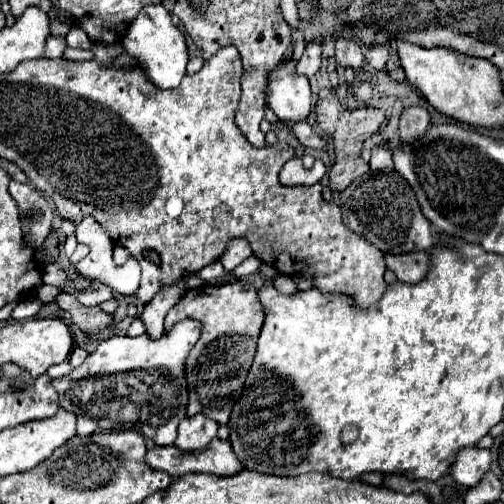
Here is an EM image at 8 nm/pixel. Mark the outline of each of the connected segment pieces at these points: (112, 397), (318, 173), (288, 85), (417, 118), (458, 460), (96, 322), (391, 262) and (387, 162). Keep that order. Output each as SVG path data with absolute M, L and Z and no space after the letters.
M187 318L177 322L157 340L147 338L147 334L137 338L111 336L103 340L79 368L53 380L61 406L77 416L97 420L103 430L135 430L151 438L157 446L171 446L175 442L179 420L183 420L187 408L183 362L187 360L191 346L199 340L201 330L201 322Z
M298 158L290 159L279 174L279 182L283 186L297 186L297 184L317 184L325 174L325 164L317 160L311 170L298 171Z
M295 58L281 60L271 76L267 74L265 86L265 104L281 120L299 122L305 120L311 112L311 90L309 80L301 74L295 74Z
M421 106L405 108L401 114L401 120L399 120L399 132L401 132L399 140L411 142L411 140L419 138L427 130L429 124L431 124L431 116L425 108L421 108Z
M477 446L461 448L449 468L449 474L455 478L455 482L461 482L463 486L475 486L481 476L489 470L491 456L489 450L481 450Z
M61 292L57 296L57 304L61 306L61 310L67 310L71 314L71 320L85 332L85 336L97 336L113 324L113 314L103 312L99 306L85 308L71 294Z
M407 252L407 254L385 254L385 264L395 272L401 282L419 282L427 274L427 252Z
M381 144L373 146L371 150L371 160L369 160L371 170L381 170L381 168L391 168L391 156L387 156L387 148L383 148Z

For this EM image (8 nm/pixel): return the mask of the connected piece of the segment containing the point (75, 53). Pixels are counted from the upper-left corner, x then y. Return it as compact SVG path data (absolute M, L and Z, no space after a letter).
M67 46L67 50L63 52L63 58L71 58L71 60L91 60L93 58L93 50L83 50L83 48L71 48L71 46Z

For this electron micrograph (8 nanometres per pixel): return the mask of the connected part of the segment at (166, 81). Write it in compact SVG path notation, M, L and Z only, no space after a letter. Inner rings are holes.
M145 6L135 22L127 28L127 34L123 36L123 48L137 58L137 62L145 68L151 82L155 82L159 88L177 88L181 84L181 78L185 76L185 66L189 60L187 54L187 42L183 32L179 32L173 22L171 14L163 6Z

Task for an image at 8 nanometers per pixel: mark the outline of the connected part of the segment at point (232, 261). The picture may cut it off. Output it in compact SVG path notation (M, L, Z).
M235 238L235 242L227 244L227 250L221 254L219 262L227 272L233 272L237 264L241 264L247 256L251 256L251 246L245 238Z

